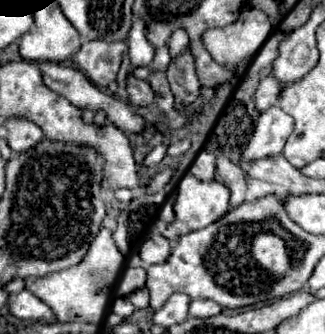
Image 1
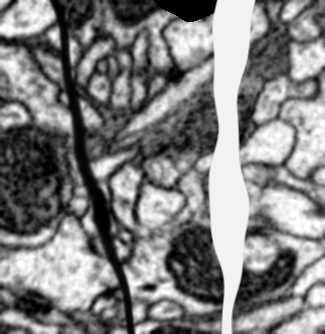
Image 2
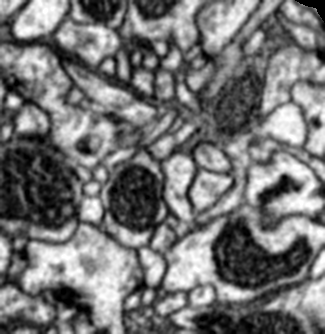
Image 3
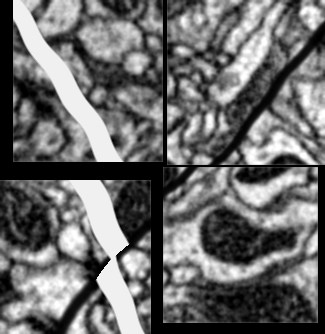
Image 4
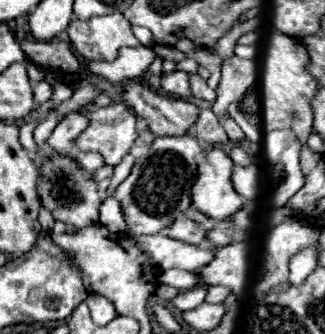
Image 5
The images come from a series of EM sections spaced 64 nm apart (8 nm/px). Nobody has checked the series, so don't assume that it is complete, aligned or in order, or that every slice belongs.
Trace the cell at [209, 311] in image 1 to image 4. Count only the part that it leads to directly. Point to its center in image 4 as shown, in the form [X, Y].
[187, 274]

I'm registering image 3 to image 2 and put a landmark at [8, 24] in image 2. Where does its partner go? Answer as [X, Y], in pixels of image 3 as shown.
[27, 22]

